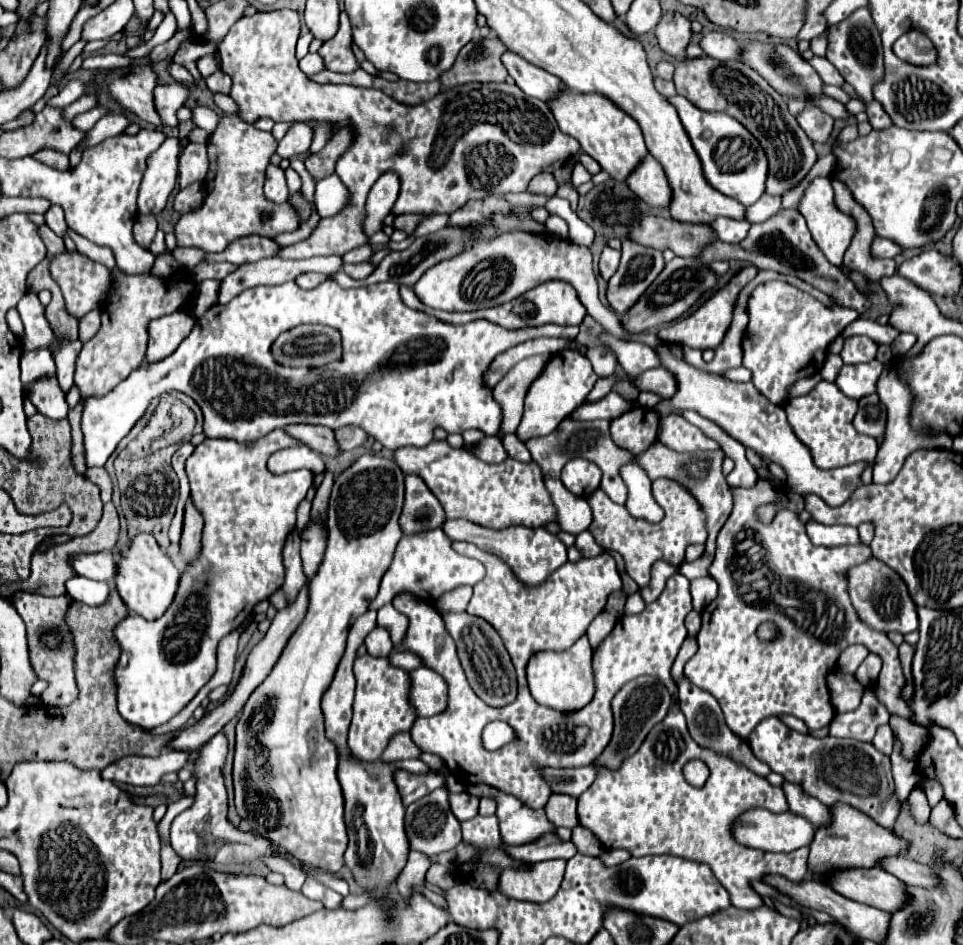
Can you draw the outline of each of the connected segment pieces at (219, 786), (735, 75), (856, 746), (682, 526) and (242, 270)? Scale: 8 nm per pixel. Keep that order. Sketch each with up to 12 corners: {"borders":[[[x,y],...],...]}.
{"borders":[[[217,733],[195,763],[195,803],[171,823],[183,861],[263,863],[283,857],[227,819]],[[677,65],[677,95],[735,117],[763,147],[765,191],[797,187],[817,153],[749,65]],[[779,717],[755,757],[823,805],[885,829],[901,811],[891,761],[871,743],[801,735]],[[653,481],[661,523],[631,517],[601,489],[587,501],[595,539],[617,551],[639,587],[657,559],[675,567],[707,541],[687,487]],[[341,257],[261,259],[239,265],[219,285],[229,303],[257,285],[281,285],[299,273],[339,271]]]}

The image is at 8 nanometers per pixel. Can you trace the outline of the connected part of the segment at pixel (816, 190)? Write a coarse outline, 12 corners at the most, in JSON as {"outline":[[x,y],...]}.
{"outline":[[829,177],[811,179],[797,211],[841,267],[855,221],[833,203]]}

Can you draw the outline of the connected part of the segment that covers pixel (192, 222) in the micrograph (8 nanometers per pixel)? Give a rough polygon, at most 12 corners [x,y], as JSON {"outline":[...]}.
{"outline":[[237,115],[211,133],[207,199],[177,247],[225,251],[299,227],[263,192],[277,149]]}

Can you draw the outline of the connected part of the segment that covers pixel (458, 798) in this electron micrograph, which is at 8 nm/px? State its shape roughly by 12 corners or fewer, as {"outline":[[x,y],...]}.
{"outline":[[451,793],[449,805],[459,821],[477,815],[479,797]]}

